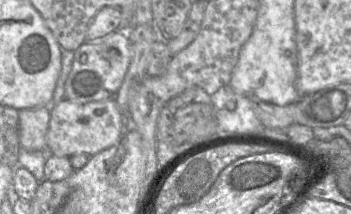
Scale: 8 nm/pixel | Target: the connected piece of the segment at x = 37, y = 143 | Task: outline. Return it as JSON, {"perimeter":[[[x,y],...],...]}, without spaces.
{"perimeter":[[[50,107],[22,109],[19,113],[19,141],[27,151],[46,148],[46,133],[50,121]]]}

